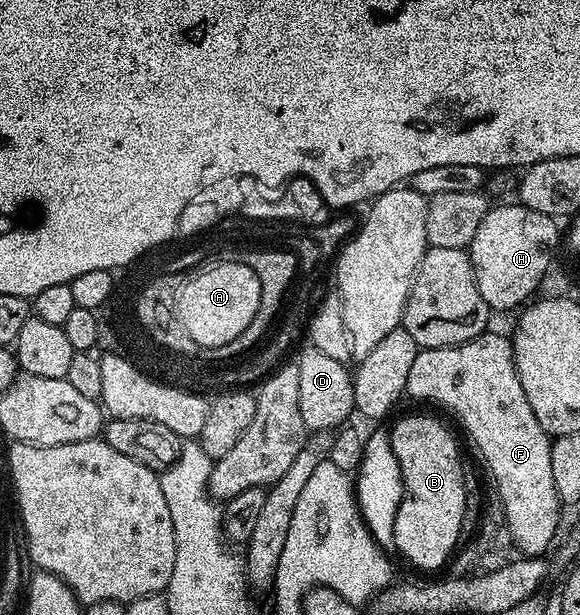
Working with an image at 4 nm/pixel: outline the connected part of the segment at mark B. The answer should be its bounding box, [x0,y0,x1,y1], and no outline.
[389,416,465,568]

